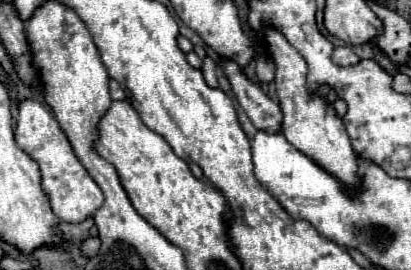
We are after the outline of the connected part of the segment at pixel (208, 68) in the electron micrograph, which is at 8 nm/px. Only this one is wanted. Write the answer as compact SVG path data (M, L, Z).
M207 56L203 59L201 71L206 83L212 88L218 88L218 80L215 73L216 67L216 63L210 57Z

